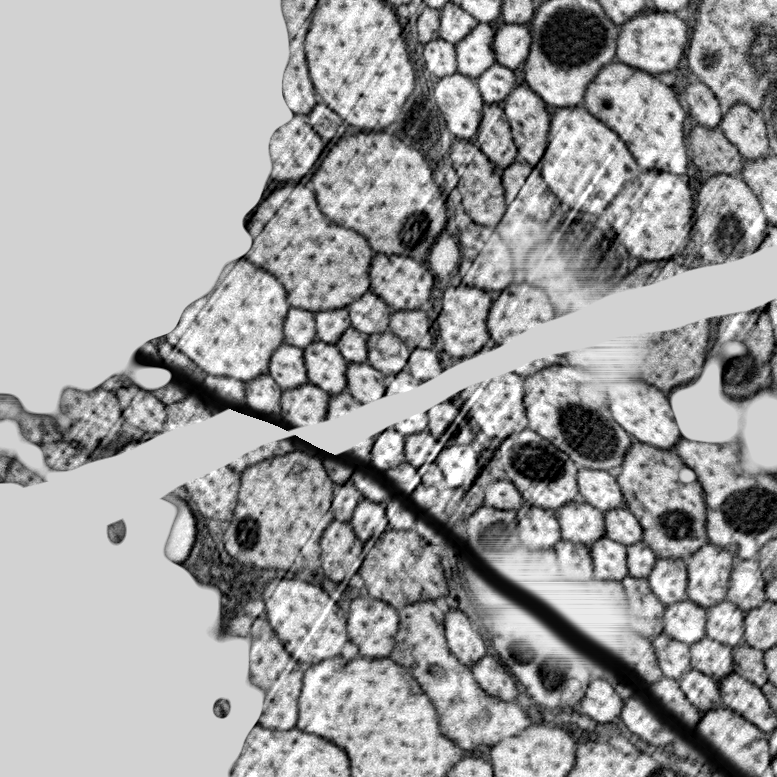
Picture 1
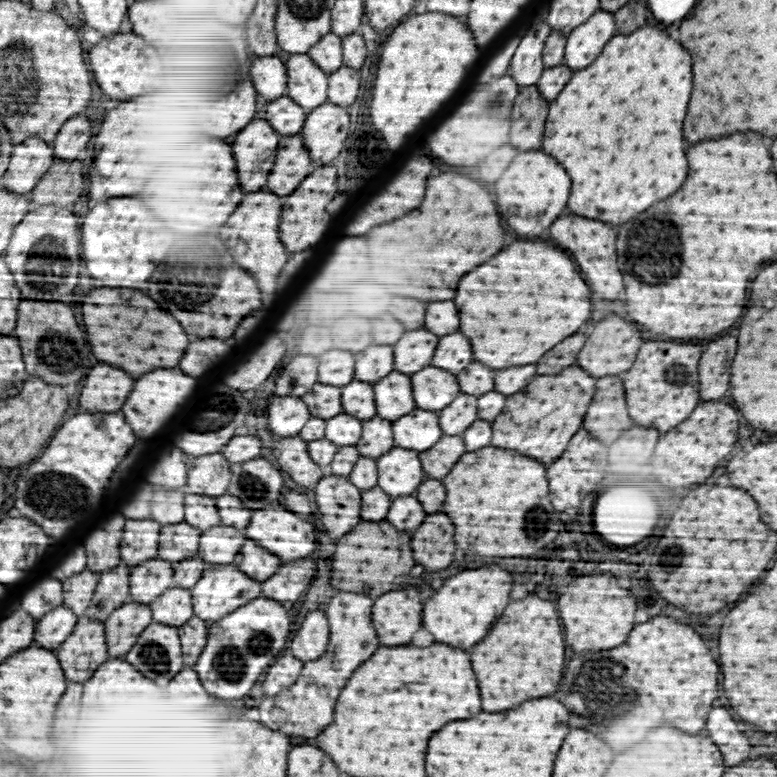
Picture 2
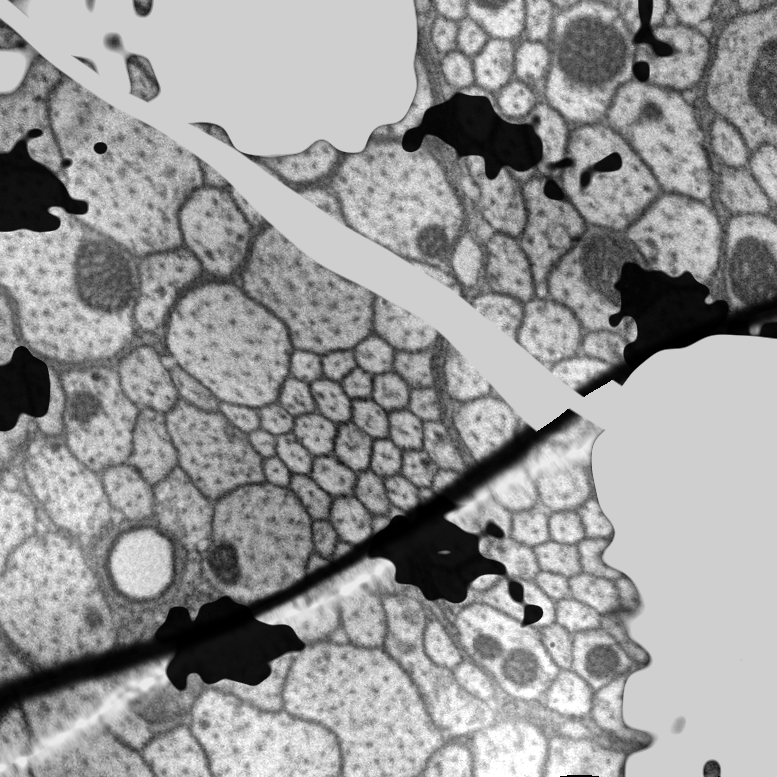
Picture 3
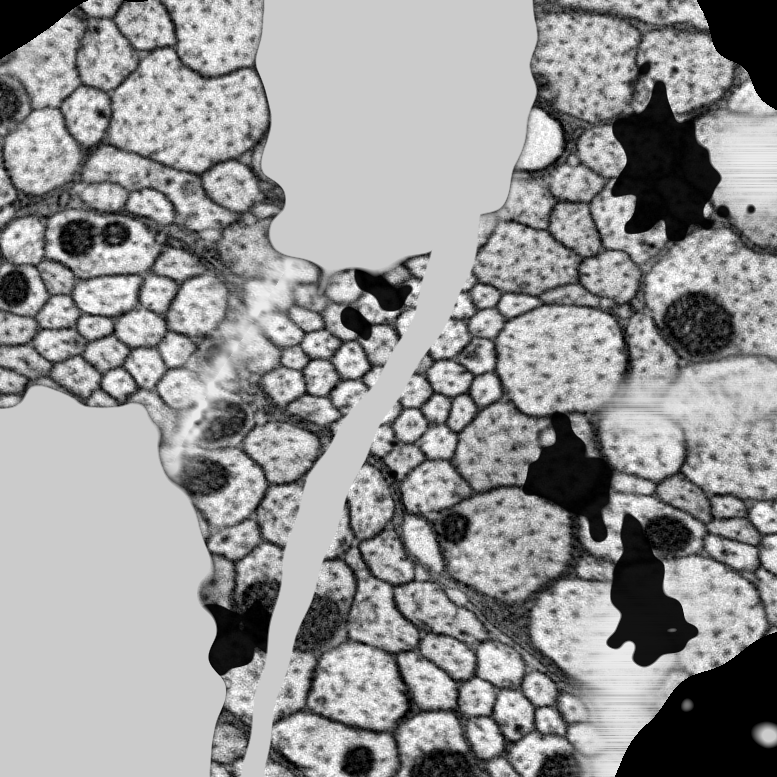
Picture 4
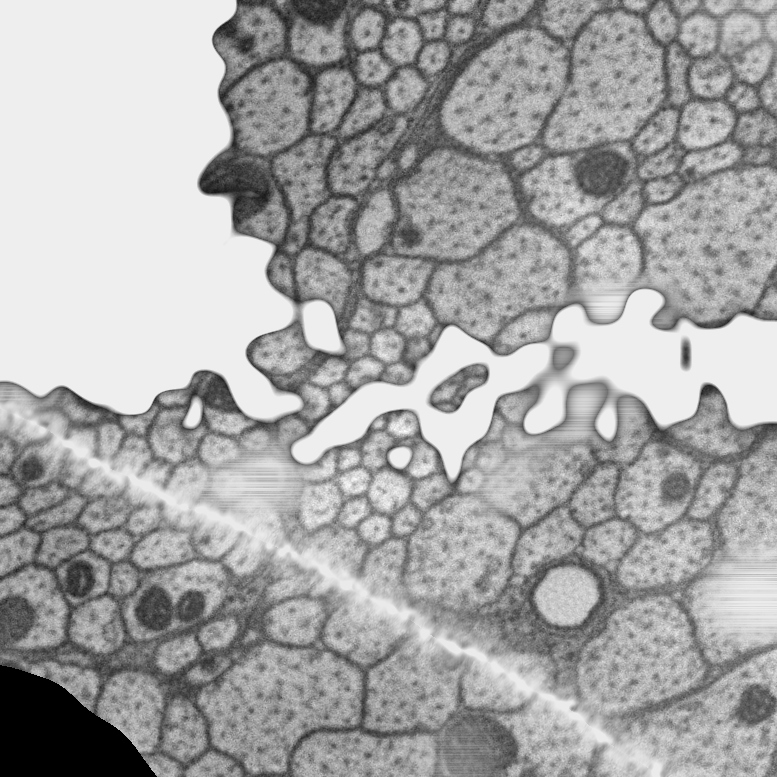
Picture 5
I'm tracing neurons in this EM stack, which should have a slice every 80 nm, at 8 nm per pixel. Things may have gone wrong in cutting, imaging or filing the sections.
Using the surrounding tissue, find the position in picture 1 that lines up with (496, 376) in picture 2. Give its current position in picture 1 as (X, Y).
(244, 389)

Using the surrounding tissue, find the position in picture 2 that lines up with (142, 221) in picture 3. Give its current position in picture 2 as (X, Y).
(607, 189)

